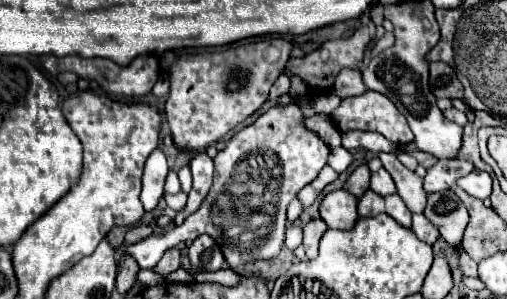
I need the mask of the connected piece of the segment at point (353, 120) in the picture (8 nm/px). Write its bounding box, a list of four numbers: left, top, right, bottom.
[330,92,412,144]

